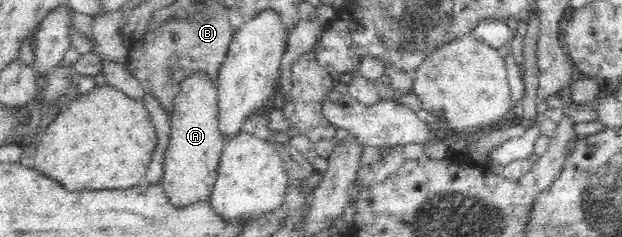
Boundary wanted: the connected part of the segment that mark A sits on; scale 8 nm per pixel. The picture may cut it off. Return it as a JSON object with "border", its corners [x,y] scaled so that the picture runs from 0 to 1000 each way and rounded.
{"border":[[[330,308],[309,312],[294,342],[289,392],[281,414],[281,456],[273,498],[273,603],[257,768],[272,861],[281,878],[336,852],[362,603],[349,544],[350,409],[346,350],[333,333]]]}

